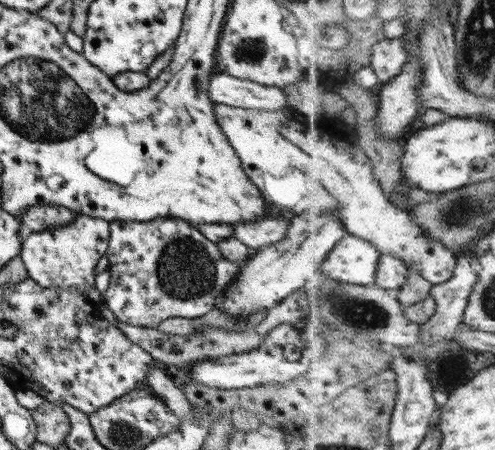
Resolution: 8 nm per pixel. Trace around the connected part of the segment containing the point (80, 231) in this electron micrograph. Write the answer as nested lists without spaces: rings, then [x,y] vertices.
[[[76,213],[69,223],[61,227],[24,232],[18,258],[23,262],[27,277],[40,288],[72,288],[86,299],[88,290],[95,288],[94,266],[105,254],[108,237],[108,221]]]

